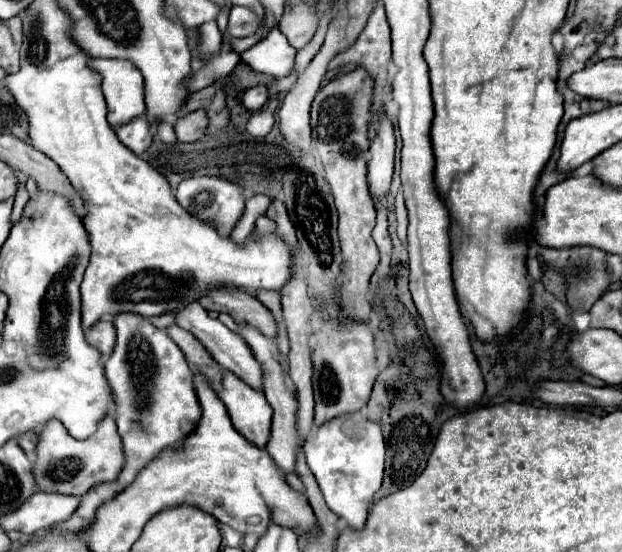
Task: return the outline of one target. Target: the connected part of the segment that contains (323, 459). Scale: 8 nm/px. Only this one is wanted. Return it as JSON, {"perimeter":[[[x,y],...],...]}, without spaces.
{"perimeter":[[[359,412],[339,416],[315,430],[315,436],[305,442],[305,458],[331,512],[347,520],[355,530],[361,530],[367,520],[367,508],[381,488],[385,470],[385,442],[379,424],[365,420]]]}

